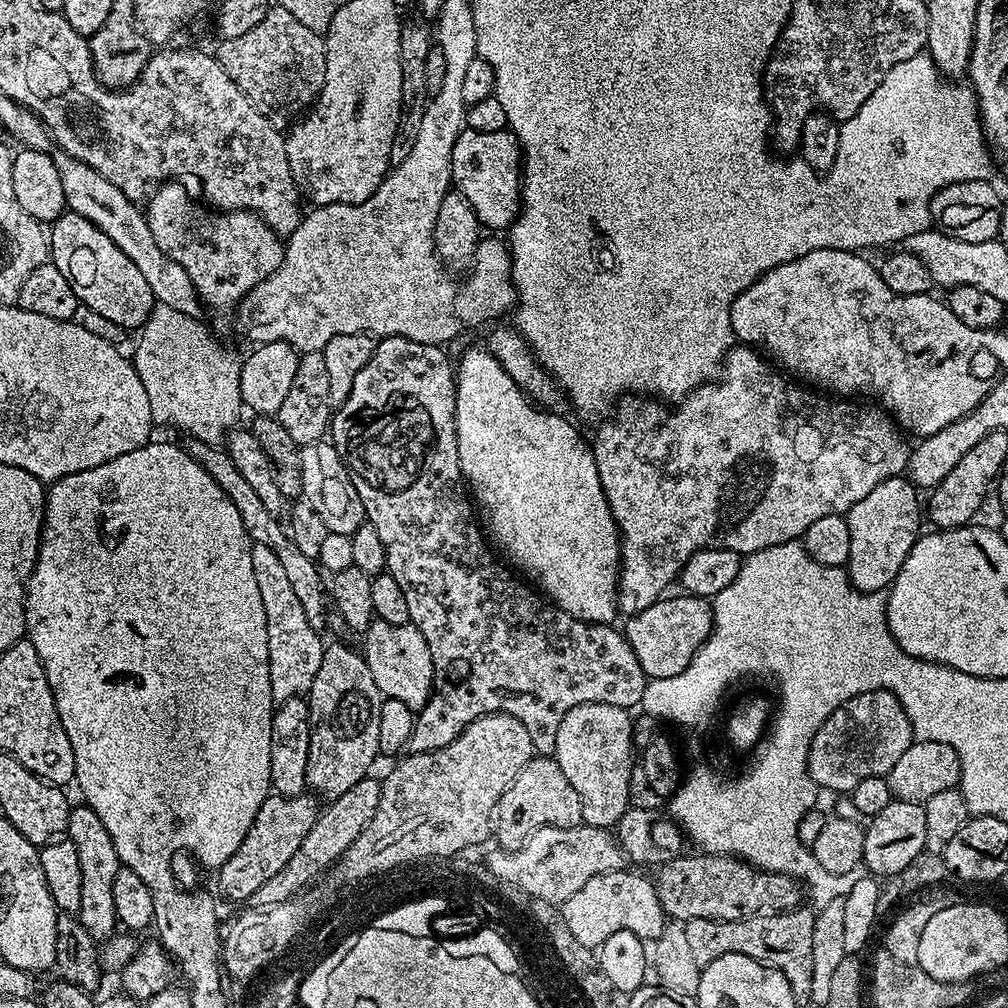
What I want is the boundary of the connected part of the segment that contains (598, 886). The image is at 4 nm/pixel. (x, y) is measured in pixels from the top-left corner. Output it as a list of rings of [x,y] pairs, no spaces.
[[[630,870],[602,873],[590,878],[573,897],[563,903],[562,911],[566,926],[570,926],[570,934],[574,934],[582,946],[593,950],[599,949],[610,934],[618,934],[618,930],[630,930],[630,934],[639,940],[655,942],[666,923],[655,883],[649,877],[647,880]]]

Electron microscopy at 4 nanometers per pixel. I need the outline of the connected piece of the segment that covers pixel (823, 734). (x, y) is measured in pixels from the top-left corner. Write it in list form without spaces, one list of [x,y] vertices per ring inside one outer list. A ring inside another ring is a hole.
[[[887,690],[867,692],[847,700],[821,726],[810,746],[808,769],[812,774],[812,781],[821,789],[829,788],[832,792],[840,792],[836,794],[851,794],[854,786],[862,782],[862,778],[887,776],[890,770],[894,770],[898,758],[906,754],[912,743],[914,743],[912,723],[900,699]]]

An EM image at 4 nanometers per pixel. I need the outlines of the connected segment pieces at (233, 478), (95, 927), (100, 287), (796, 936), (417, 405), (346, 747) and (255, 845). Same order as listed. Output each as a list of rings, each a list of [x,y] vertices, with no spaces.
[[[189,439],[187,443],[188,456],[194,458],[194,462],[198,462],[198,466],[202,466],[202,470],[206,470],[206,474],[210,474],[210,478],[214,478],[214,482],[218,482],[218,486],[224,491],[226,498],[230,498],[230,502],[234,502],[238,514],[242,517],[242,526],[246,526],[246,534],[253,544],[270,546],[270,550],[274,550],[274,554],[278,554],[278,562],[282,562],[283,568],[286,569],[290,587],[298,597],[298,602],[302,602],[302,610],[306,612],[310,626],[319,629],[320,623],[324,620],[326,580],[323,580],[325,577],[322,575],[317,561],[306,558],[306,554],[302,554],[302,550],[298,550],[298,546],[294,546],[291,535],[285,528],[278,526],[278,522],[274,522],[274,518],[270,518],[265,504],[260,501],[257,492],[250,487],[250,482],[246,482],[246,478],[242,478],[242,474],[238,474],[234,462],[223,447],[203,444],[201,440],[194,439]]]
[[[86,806],[79,807],[73,807],[69,811],[66,833],[67,839],[76,851],[76,868],[82,870],[82,906],[78,909],[78,919],[95,941],[104,942],[118,928],[112,887],[114,874],[118,874],[122,865],[114,850],[114,842],[110,842],[110,834],[106,831],[106,826],[102,826],[102,818],[98,818],[98,814],[94,814],[94,810]]]
[[[65,211],[63,216],[51,221],[50,263],[58,266],[60,273],[66,277],[66,282],[70,282],[70,290],[74,290],[79,303],[98,310],[102,318],[110,319],[123,330],[143,328],[146,318],[152,313],[152,291],[146,278],[142,278],[138,271],[138,266],[134,266],[134,262],[130,262],[130,258],[126,258],[126,254],[122,254],[122,250],[118,250],[118,246],[114,246],[114,242],[110,242],[110,238],[106,238],[106,234],[98,230],[98,226],[94,226],[94,222],[82,218],[77,212]]]
[[[801,906],[793,912],[780,916],[756,916],[752,920],[685,920],[688,946],[700,968],[705,968],[722,954],[746,954],[774,970],[778,970],[790,982],[797,1005],[811,1001],[810,986],[814,975],[814,922],[816,912],[811,907]]]
[[[386,336],[375,341],[372,357],[362,370],[358,370],[358,378],[354,378],[354,386],[344,404],[335,409],[330,420],[330,443],[338,450],[344,459],[346,470],[354,482],[354,490],[358,490],[358,498],[362,498],[364,515],[367,523],[378,530],[378,538],[382,538],[382,546],[386,550],[386,572],[402,586],[406,594],[406,603],[410,605],[410,623],[426,638],[426,646],[430,646],[432,655],[432,696],[424,708],[416,712],[416,725],[410,734],[407,746],[409,753],[433,752],[439,748],[450,746],[464,733],[468,724],[473,724],[478,718],[490,716],[495,712],[504,712],[507,716],[518,718],[526,726],[532,739],[533,749],[541,757],[548,758],[556,751],[558,726],[562,726],[562,718],[574,710],[574,706],[583,704],[609,704],[629,710],[639,705],[642,694],[646,690],[649,679],[630,642],[623,631],[620,632],[612,624],[590,624],[587,620],[579,620],[569,612],[549,602],[539,591],[531,592],[529,585],[523,579],[515,580],[498,561],[492,557],[480,528],[476,525],[477,513],[473,501],[466,491],[465,481],[460,475],[460,459],[458,458],[458,438],[456,437],[456,373],[453,361],[448,361],[445,349],[438,344],[423,344],[401,336]]]
[[[331,644],[325,647],[322,654],[322,666],[318,666],[318,674],[314,674],[314,682],[312,689],[306,693],[308,701],[308,761],[306,762],[306,782],[308,788],[321,801],[331,802],[342,798],[342,794],[346,794],[346,790],[350,790],[350,786],[354,786],[354,782],[362,782],[371,772],[372,763],[375,762],[376,756],[381,755],[378,746],[378,714],[380,713],[381,695],[378,686],[374,686],[374,674],[370,674],[370,666],[365,662],[363,655],[359,651],[356,652],[352,648],[347,648],[344,644]]]
[[[269,794],[262,806],[258,806],[258,814],[254,814],[254,822],[250,830],[246,830],[246,838],[230,858],[215,873],[216,884],[220,892],[228,900],[251,901],[254,890],[265,882],[270,882],[286,862],[294,855],[294,850],[302,846],[302,838],[310,834],[310,826],[314,826],[317,816],[322,811],[317,797],[312,794],[302,796],[277,796]]]

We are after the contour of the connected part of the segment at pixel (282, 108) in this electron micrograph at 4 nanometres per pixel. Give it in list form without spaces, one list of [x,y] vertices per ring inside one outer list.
[[[270,7],[258,26],[251,27],[238,38],[223,41],[219,46],[222,70],[230,74],[234,86],[250,98],[258,114],[275,128],[287,129],[305,109],[315,104],[326,82],[324,36],[304,26],[282,7]]]

